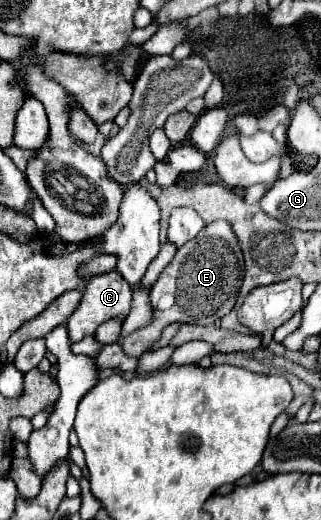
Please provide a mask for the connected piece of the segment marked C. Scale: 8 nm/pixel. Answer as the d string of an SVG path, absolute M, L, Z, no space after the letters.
M116 270L88 278L84 294L82 294L82 300L80 300L78 308L74 310L74 314L68 318L68 324L66 324L70 340L78 342L84 336L92 336L94 330L100 324L104 324L106 320L126 318L128 312L130 312L130 308L132 308L132 288L130 288L130 284Z

